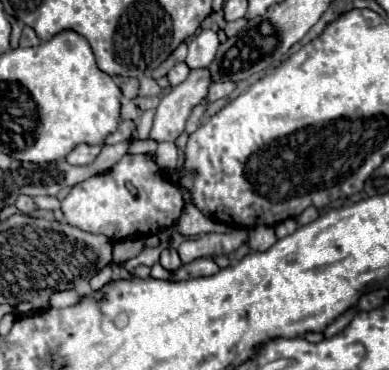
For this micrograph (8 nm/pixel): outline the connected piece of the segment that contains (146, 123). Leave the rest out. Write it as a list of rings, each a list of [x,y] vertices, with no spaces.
[[[149,110],[149,112],[145,112],[145,114],[139,118],[139,130],[137,130],[137,136],[139,136],[141,140],[148,139],[152,128],[154,114],[155,112],[153,112],[153,110]]]

